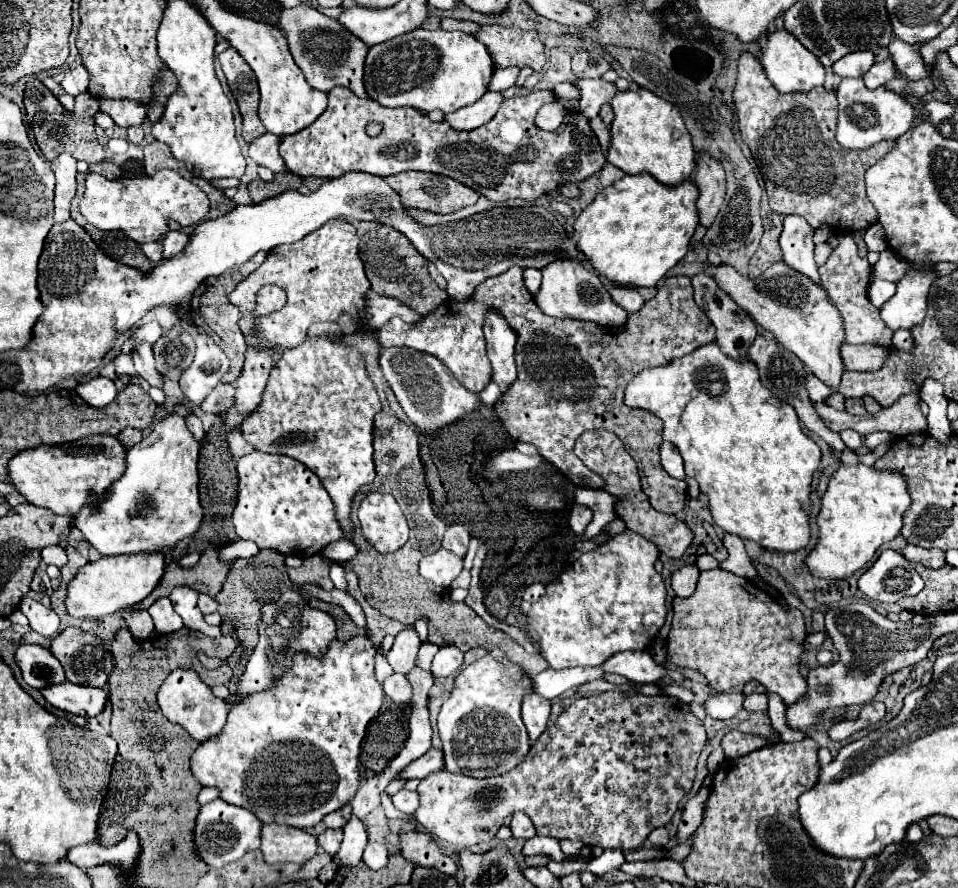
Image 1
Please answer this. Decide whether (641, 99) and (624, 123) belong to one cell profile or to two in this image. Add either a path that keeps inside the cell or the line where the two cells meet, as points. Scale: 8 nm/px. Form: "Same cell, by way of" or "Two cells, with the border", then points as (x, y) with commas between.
Same cell, by way of (634, 112)

